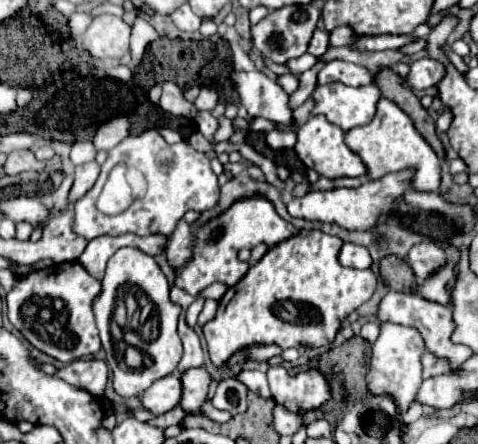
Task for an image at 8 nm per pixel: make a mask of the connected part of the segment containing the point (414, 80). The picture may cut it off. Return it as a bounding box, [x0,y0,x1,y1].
[406,58,444,90]

